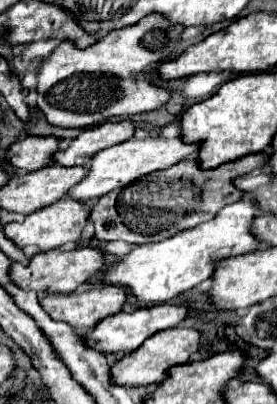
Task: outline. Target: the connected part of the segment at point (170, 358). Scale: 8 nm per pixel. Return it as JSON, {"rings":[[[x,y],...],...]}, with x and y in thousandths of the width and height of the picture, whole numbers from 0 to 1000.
{"rings":[[[625,809],[625,814],[596,814],[596,819],[545,829],[495,869],[458,874],[437,889],[401,899],[408,953],[531,958],[545,948],[581,943],[596,933],[603,913],[617,913],[625,903],[675,899],[675,889],[711,869],[718,844],[726,844],[726,824],[711,824],[704,814],[675,814],[675,809]]]}

